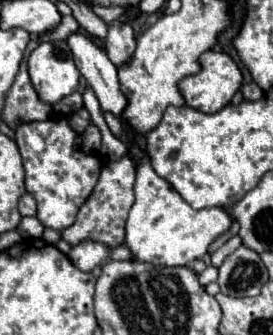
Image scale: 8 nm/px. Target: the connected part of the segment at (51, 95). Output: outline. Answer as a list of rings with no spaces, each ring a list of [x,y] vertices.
[[[42,42],[28,58],[28,70],[40,100],[54,106],[64,96],[78,90],[80,72],[72,60],[68,44]]]

